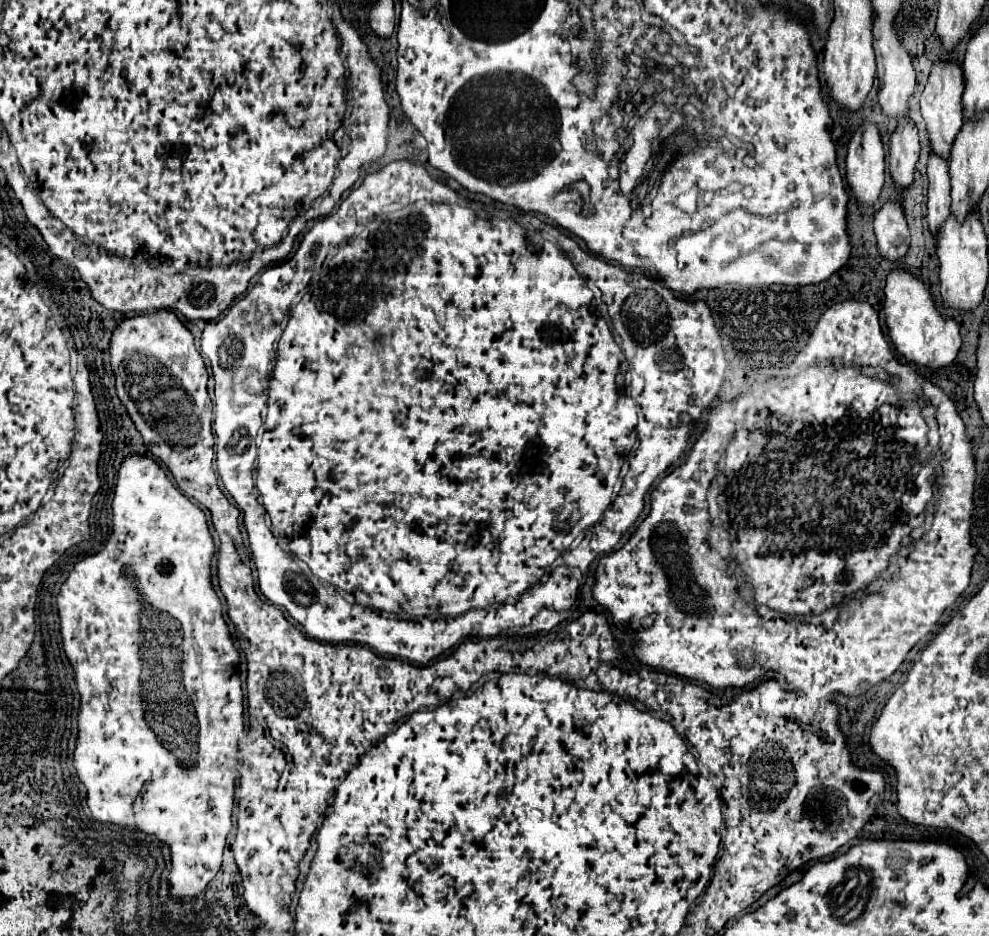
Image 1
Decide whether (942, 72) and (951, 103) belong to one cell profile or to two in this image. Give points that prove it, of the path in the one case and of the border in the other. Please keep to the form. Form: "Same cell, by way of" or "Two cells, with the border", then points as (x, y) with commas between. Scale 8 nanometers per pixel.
Same cell, by way of (951, 98)

